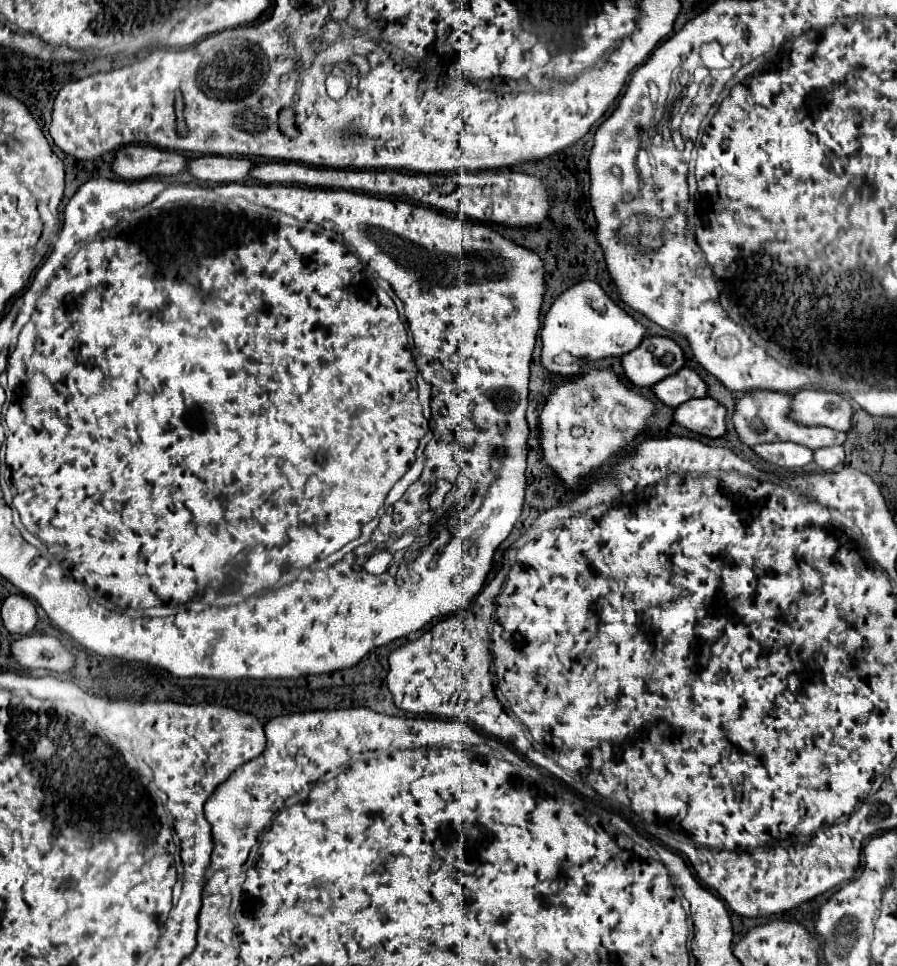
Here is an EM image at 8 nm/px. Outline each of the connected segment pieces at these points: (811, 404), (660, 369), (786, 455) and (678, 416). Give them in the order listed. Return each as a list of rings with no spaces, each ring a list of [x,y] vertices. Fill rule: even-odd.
[[[802,389],[792,395],[790,419],[808,427],[830,427],[834,431],[848,431],[852,421],[852,409],[848,401],[830,391]]]
[[[646,337],[622,357],[626,379],[636,387],[652,387],[684,367],[682,349],[668,337]]]
[[[764,443],[756,445],[754,453],[782,469],[802,469],[812,461],[812,451],[796,443]]]
[[[710,397],[692,399],[674,411],[674,421],[688,431],[716,439],[726,432],[726,409]]]

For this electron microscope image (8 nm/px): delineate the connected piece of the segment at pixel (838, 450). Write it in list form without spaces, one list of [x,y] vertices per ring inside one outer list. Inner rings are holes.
[[[836,445],[836,447],[822,447],[822,449],[814,451],[814,463],[822,471],[832,471],[842,461],[844,461],[844,449],[840,445]]]

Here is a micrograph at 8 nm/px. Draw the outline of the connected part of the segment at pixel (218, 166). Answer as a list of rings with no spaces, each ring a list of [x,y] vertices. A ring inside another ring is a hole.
[[[202,155],[188,161],[186,171],[200,181],[208,183],[232,183],[232,181],[250,181],[252,161],[244,157],[218,157]]]

